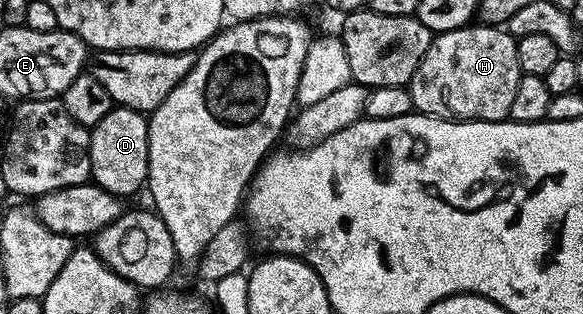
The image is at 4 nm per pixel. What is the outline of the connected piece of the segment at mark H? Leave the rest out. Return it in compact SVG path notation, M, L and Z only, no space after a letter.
M472 23L457 31L449 31L448 33L440 33L432 36L429 51L425 51L425 55L421 59L417 71L411 77L411 84L409 86L411 91L411 103L414 112L425 113L428 117L444 117L447 121L506 121L511 115L513 99L517 92L517 83L519 82L520 76L519 64L517 63L516 38L512 37L511 34L507 32L506 28L482 23Z

